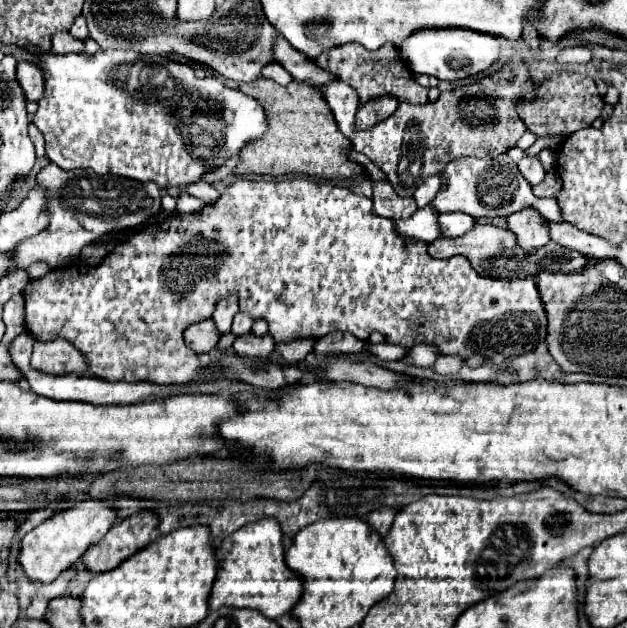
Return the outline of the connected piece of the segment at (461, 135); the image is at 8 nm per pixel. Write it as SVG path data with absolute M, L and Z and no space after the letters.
M514 59L506 71L494 77L440 93L436 103L420 107L402 103L392 117L366 131L354 125L360 103L350 85L332 81L332 85L318 89L326 97L338 129L354 143L354 149L364 153L388 177L388 183L400 197L412 197L414 189L422 185L420 179L442 173L444 165L456 157L496 157L512 149L526 131L516 113L516 97L520 97L520 93L526 95L526 91L530 93L532 87L534 83L528 79L522 61Z

